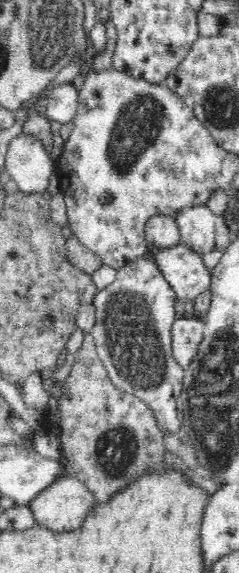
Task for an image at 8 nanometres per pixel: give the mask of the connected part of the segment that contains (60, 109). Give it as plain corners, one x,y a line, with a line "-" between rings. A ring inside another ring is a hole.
73,82
61,83
49,92
44,116
47,121
67,124
75,118
79,101
78,88
74,85

